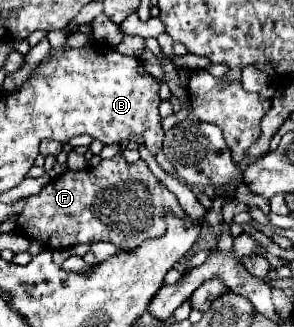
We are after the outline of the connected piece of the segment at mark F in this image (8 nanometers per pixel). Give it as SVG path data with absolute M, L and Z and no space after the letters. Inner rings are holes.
M122 155L112 159L102 159L96 167L84 167L78 171L66 171L60 177L54 177L40 193L26 197L22 213L16 217L16 229L26 237L40 241L50 249L68 249L78 243L96 243L110 241L118 249L130 249L132 243L142 243L148 237L158 237L164 233L164 211L170 209L174 215L184 215L174 193L170 193L148 169L148 165L140 159L138 163L126 163Z

